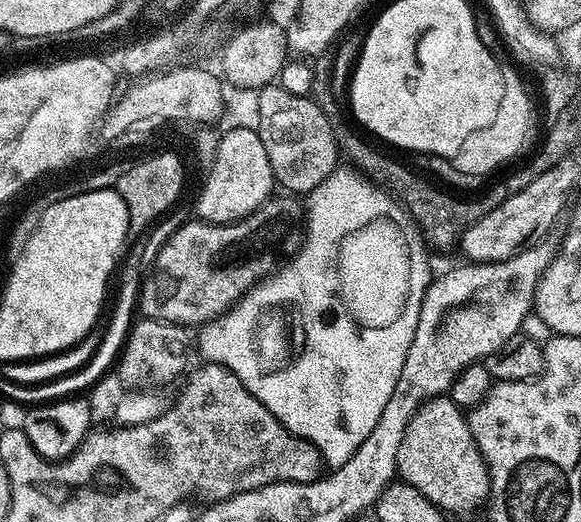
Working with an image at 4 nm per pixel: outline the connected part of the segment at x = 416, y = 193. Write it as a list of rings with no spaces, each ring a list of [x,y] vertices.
[[[340,121],[334,123],[334,136],[338,142],[339,152],[346,155],[351,164],[361,171],[370,182],[385,185],[397,200],[409,212],[411,218],[418,225],[418,230],[422,232],[423,239],[435,252],[450,251],[459,246],[462,242],[464,232],[474,224],[472,217],[472,197],[457,199],[449,190],[441,191],[438,187],[430,187],[426,179],[421,179],[414,171],[409,171],[402,163],[397,163],[394,159],[389,159],[386,155],[381,155],[374,147],[369,147],[356,132],[350,131],[346,123]]]

